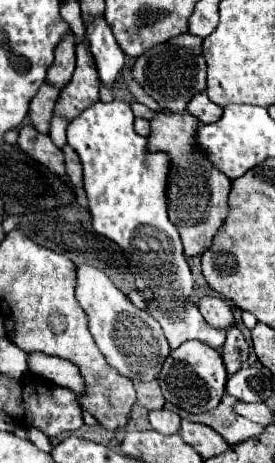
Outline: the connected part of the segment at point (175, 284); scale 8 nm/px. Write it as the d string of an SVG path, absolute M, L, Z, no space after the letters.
M97 101L67 125L67 143L77 151L83 163L85 191L89 199L89 211L93 215L93 229L99 235L117 243L131 265L141 267L141 269L129 269L129 271L135 275L135 287L145 297L147 313L159 321L171 349L177 349L181 343L191 339L197 339L213 349L221 349L225 343L225 331L217 331L209 327L203 315L199 313L197 305L187 301L193 295L193 277L191 277L187 259L183 255L179 233L167 217L167 179L169 179L171 159L167 153L161 153L161 151L151 153L147 149L149 145L147 137L141 137L135 133L133 121L135 117L133 117L131 105L123 101L111 101L111 103Z

